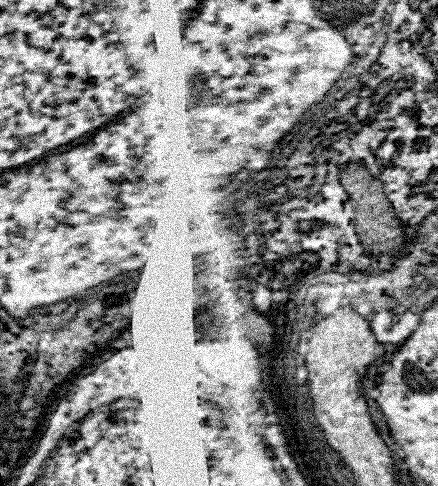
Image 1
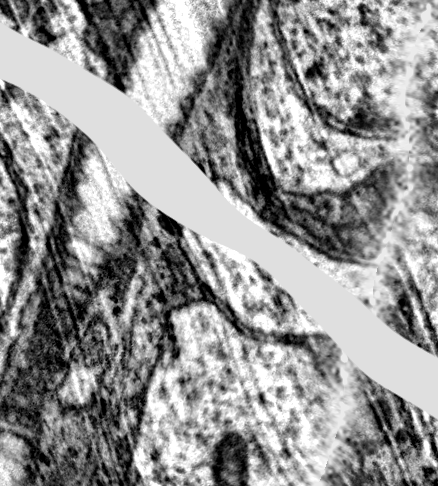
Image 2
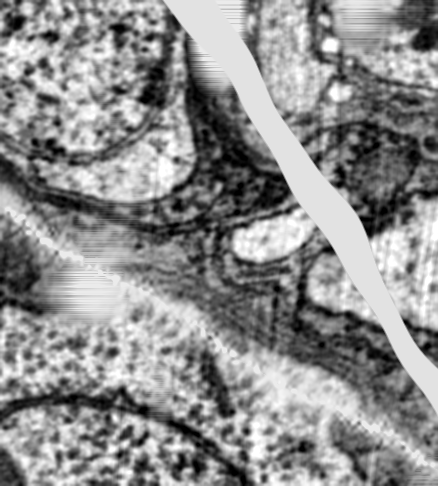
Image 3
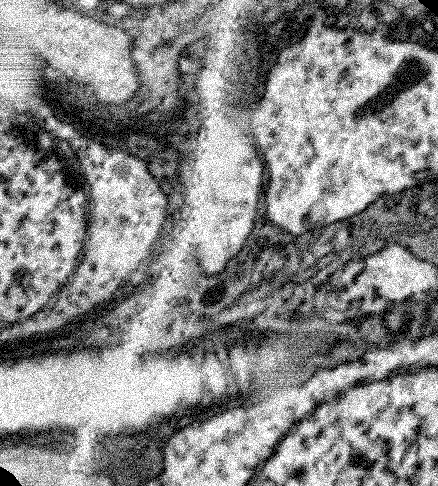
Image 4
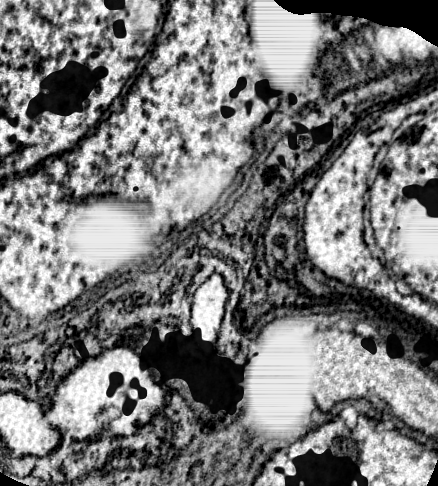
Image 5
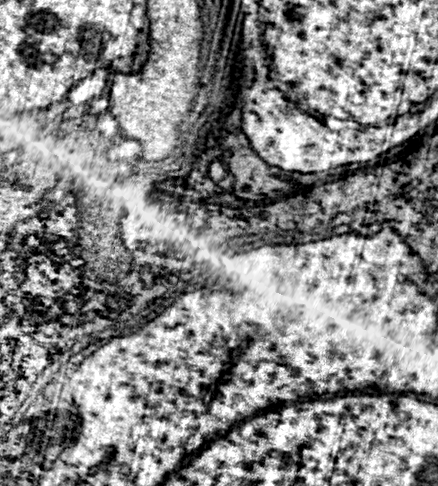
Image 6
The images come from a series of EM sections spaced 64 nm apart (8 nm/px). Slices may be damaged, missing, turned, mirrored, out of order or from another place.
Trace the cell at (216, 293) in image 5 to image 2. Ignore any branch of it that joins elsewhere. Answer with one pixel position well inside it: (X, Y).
(263, 294)

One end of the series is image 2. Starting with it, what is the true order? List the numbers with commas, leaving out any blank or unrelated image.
2, 4, 3, 5, 1, 6

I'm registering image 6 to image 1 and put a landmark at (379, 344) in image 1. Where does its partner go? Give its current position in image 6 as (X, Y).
(110, 80)

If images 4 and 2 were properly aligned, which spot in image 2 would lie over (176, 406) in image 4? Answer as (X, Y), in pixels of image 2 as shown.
(136, 82)

